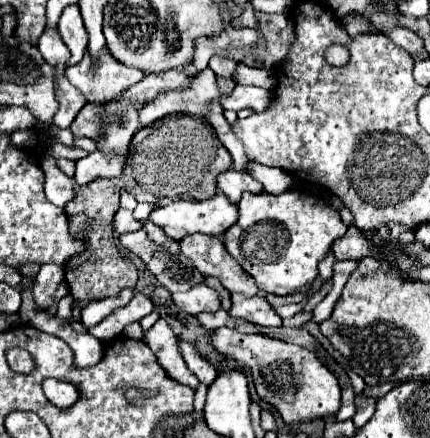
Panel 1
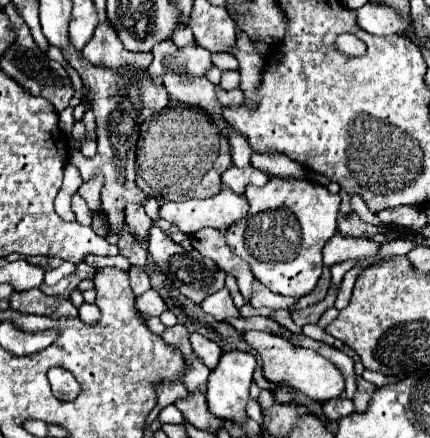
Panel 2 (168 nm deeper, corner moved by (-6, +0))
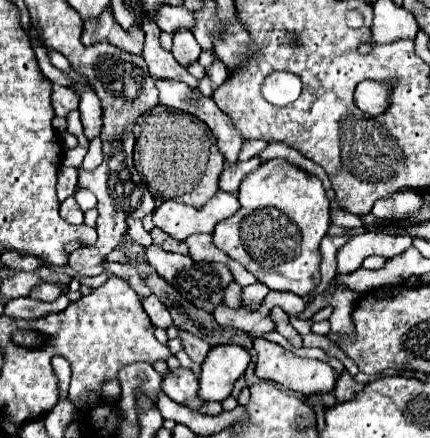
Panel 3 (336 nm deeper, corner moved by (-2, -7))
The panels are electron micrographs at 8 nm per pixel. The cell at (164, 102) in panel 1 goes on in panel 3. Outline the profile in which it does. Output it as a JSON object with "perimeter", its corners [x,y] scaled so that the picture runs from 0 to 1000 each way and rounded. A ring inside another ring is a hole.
{"perimeter":[[[416,68],[402,78],[398,123],[421,151],[440,151],[440,146],[453,146],[463,137],[467,105],[458,100],[458,91],[449,87],[449,78],[440,68]]]}

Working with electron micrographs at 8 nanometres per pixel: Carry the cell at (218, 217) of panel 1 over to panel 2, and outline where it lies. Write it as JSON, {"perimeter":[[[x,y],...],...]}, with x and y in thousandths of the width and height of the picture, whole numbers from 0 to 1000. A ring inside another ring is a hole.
{"perimeter":[[[519,427],[491,454],[440,454],[412,463],[393,459],[370,477],[370,495],[412,514],[430,537],[444,537],[472,518],[523,527],[537,509],[565,500],[574,482],[574,454],[533,427]]]}

